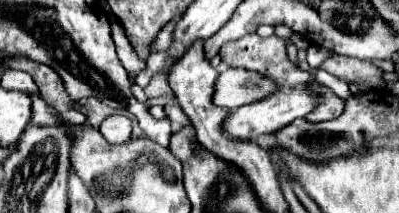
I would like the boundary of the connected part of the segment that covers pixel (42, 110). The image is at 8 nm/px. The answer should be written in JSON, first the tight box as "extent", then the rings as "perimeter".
{"extent":[31,94,65,126],"perimeter":[[[33,94],[31,102],[33,102],[33,122],[31,124],[35,124],[35,126],[61,126],[61,124],[65,124],[57,116],[57,112],[53,110],[53,106],[49,106],[41,98],[41,94]]]}

